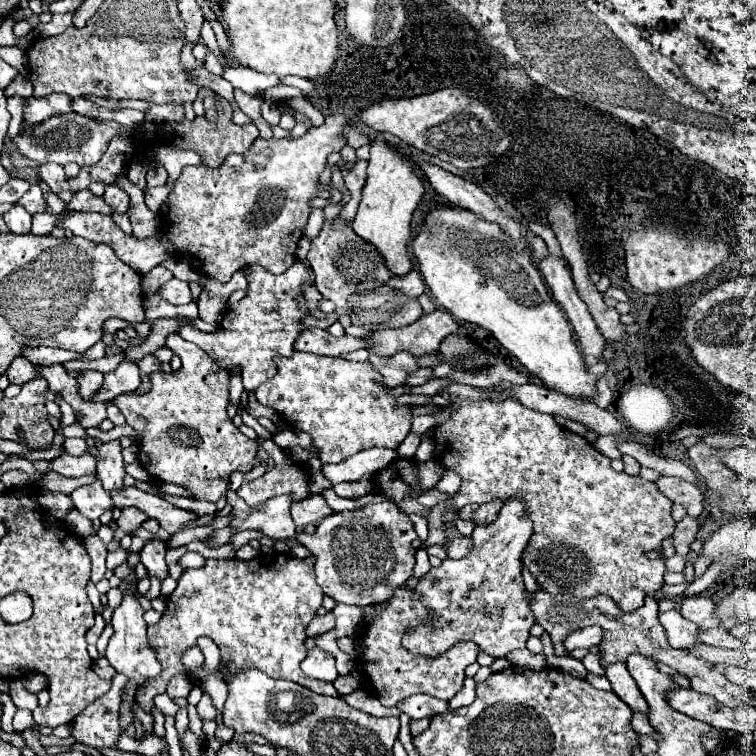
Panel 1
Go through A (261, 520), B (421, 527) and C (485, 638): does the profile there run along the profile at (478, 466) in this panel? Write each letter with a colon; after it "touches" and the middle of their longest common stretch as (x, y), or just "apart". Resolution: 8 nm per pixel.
A: apart
B: touches (428, 531)
C: touches (529, 521)

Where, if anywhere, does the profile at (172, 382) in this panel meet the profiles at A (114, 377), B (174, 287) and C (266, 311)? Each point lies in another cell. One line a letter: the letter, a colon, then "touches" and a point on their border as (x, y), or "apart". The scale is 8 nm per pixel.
A: touches (122, 394)
B: apart
C: touches (209, 356)

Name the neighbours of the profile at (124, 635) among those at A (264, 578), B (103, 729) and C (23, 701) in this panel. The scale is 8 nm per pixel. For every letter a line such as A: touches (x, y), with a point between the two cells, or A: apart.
A: touches (154, 655)
B: touches (120, 699)
C: apart

